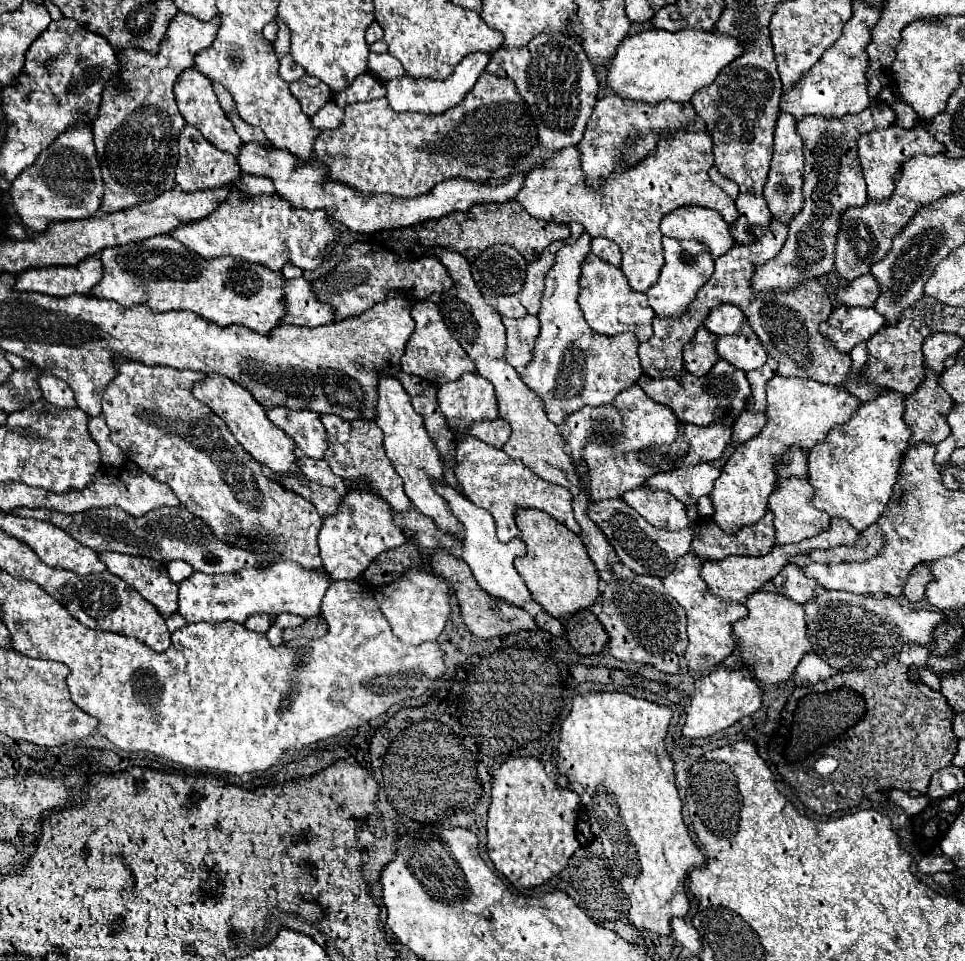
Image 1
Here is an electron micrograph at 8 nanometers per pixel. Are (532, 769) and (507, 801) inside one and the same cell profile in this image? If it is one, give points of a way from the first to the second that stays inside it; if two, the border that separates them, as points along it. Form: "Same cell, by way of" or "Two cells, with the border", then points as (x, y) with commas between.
Same cell, by way of (520, 781)

